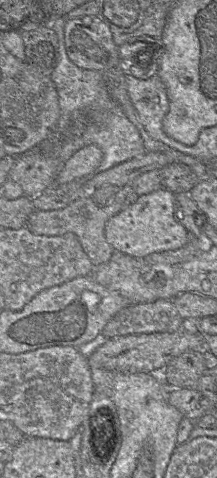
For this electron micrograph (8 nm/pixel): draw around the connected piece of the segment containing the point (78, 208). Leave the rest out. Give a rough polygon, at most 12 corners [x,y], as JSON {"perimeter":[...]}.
{"perimeter":[[130,184],[106,206],[82,196],[59,210],[34,210],[34,234],[73,233],[94,267],[115,253],[107,221],[134,203]]}

